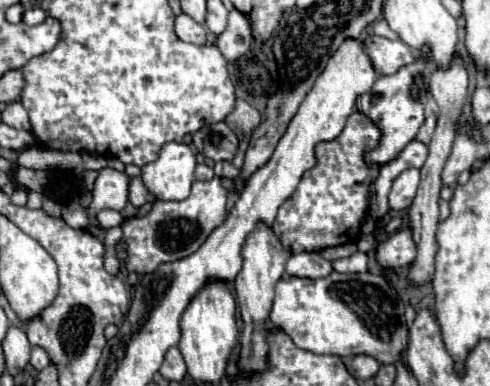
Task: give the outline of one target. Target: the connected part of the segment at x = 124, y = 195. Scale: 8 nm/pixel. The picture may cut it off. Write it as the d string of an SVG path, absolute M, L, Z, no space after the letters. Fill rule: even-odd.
M110 167L100 169L92 189L92 203L86 209L90 225L98 225L96 215L102 209L110 207L122 211L126 203L128 203L128 175Z

